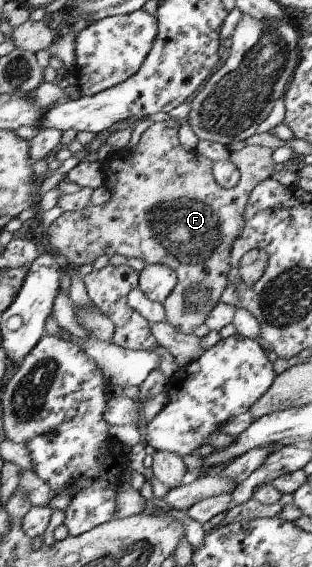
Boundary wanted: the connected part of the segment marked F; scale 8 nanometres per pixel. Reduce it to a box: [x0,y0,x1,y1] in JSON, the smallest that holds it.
[48,119,274,336]

